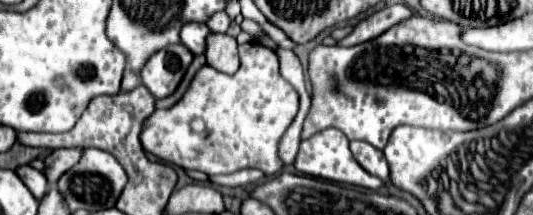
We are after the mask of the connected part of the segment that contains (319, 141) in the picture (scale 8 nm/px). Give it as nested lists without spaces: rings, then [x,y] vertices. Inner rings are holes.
[[[328,128],[318,132],[316,136],[304,140],[300,144],[300,150],[296,154],[294,160],[294,168],[300,174],[309,176],[320,176],[324,180],[330,182],[340,182],[340,184],[352,184],[352,186],[360,186],[360,188],[368,188],[368,190],[380,190],[382,188],[382,180],[364,172],[364,168],[354,160],[350,148],[348,148],[348,138],[338,130],[338,128]]]

